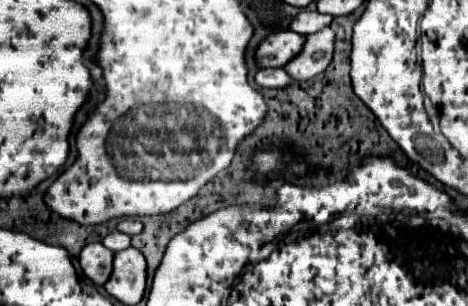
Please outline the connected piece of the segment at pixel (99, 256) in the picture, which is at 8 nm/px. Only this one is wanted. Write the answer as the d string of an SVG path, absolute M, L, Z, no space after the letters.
M94 242L88 244L82 254L80 254L80 266L82 272L98 286L106 284L106 280L112 274L112 260L114 260L114 252L108 250L102 242Z

